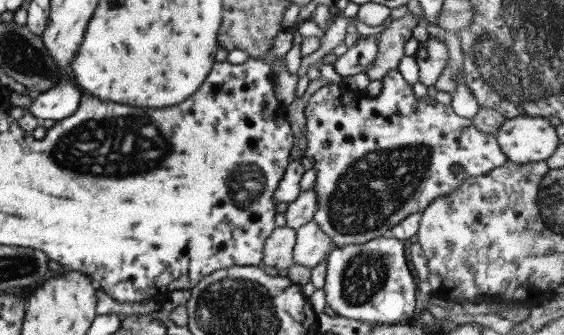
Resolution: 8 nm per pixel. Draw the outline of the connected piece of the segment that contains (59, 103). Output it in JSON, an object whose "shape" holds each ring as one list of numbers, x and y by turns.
{"shape":[[69,75,48,90,36,94,29,104,29,112,39,122,45,119,62,120,76,110,83,93]]}

